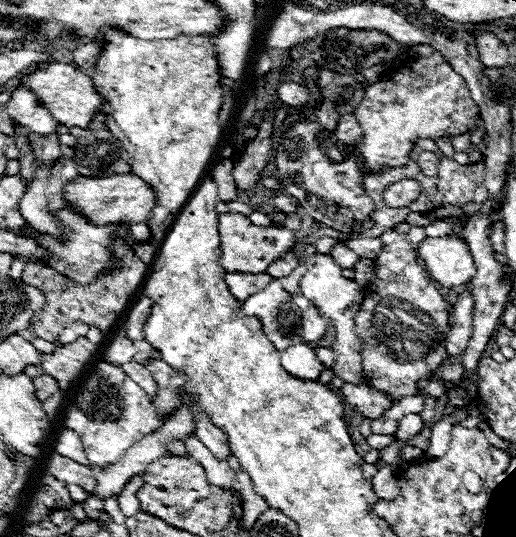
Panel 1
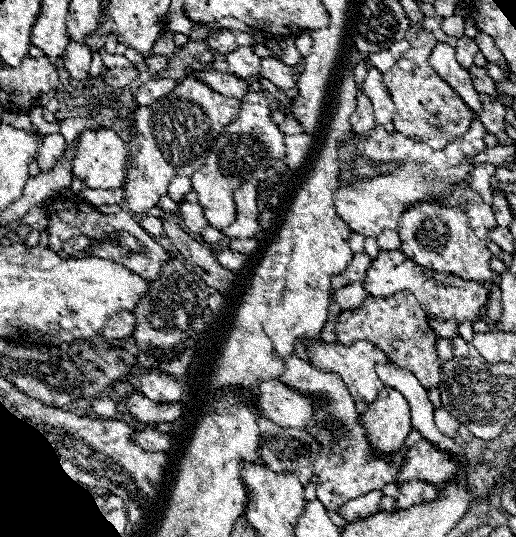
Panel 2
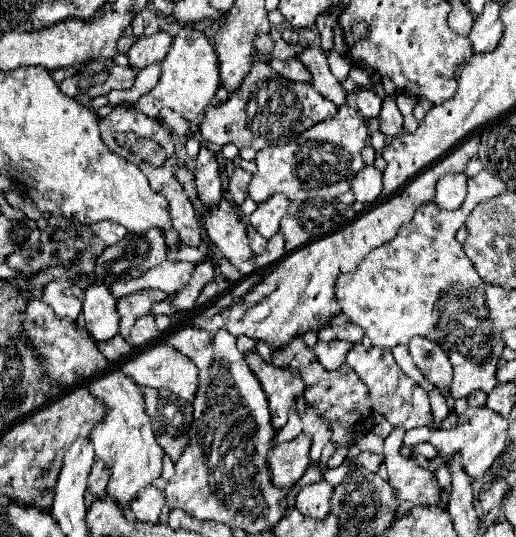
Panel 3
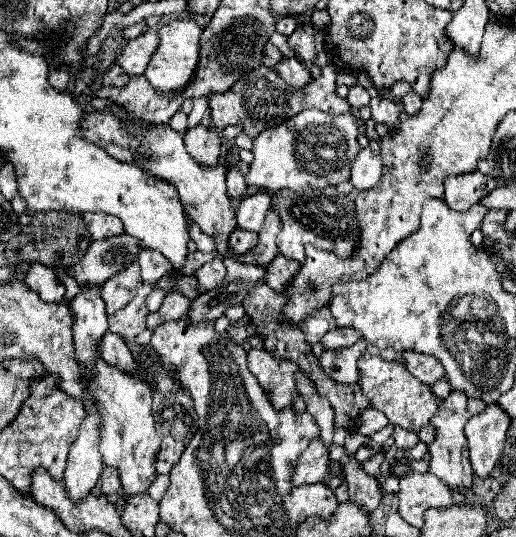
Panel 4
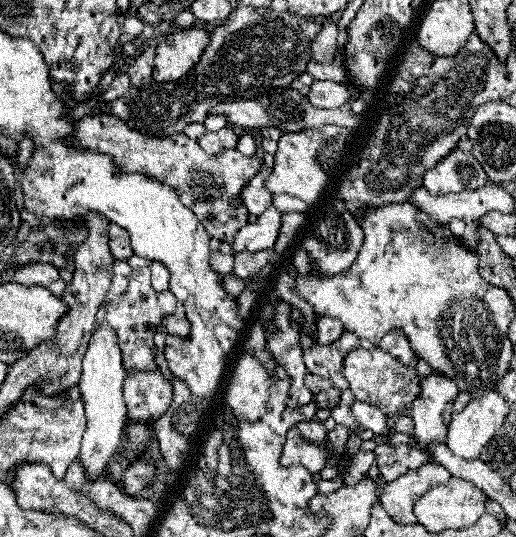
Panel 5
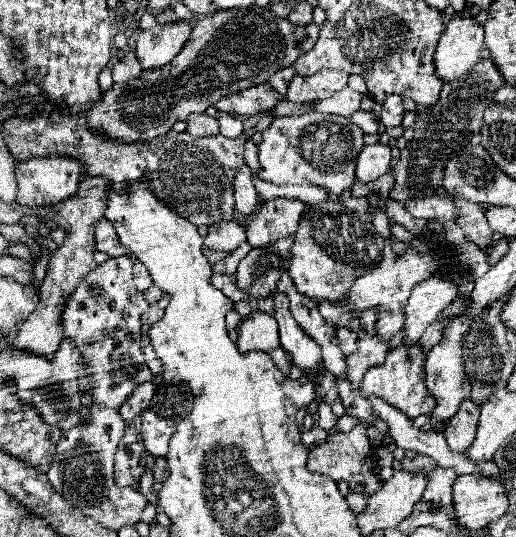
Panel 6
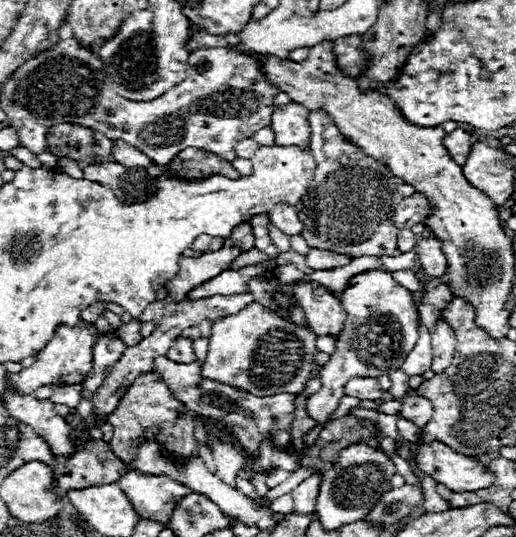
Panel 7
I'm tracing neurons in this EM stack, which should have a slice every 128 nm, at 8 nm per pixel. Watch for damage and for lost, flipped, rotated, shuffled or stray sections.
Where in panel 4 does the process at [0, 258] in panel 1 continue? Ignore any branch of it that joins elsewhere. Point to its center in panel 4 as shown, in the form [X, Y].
[215, 506]

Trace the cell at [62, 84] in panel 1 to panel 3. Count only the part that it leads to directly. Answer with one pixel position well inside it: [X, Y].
[125, 440]

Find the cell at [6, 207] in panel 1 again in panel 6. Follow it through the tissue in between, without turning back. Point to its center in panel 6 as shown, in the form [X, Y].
[386, 510]

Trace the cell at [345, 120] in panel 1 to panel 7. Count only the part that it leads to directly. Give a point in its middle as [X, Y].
[290, 125]

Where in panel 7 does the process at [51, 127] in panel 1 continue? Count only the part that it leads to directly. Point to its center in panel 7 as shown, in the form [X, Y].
[224, 98]

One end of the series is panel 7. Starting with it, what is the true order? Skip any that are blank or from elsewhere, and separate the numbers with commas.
7, 6, 5, 4, 3, 2, 1

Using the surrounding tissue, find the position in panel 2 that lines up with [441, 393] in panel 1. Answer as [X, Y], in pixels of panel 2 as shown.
[192, 57]

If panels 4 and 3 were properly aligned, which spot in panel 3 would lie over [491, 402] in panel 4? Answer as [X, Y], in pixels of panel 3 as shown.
[485, 393]

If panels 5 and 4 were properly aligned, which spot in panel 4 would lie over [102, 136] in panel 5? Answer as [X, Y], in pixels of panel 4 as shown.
[91, 131]

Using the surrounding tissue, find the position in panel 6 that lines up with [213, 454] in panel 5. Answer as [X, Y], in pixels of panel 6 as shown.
[237, 466]

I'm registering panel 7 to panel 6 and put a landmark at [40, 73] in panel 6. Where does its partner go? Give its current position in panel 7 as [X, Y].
[459, 56]

